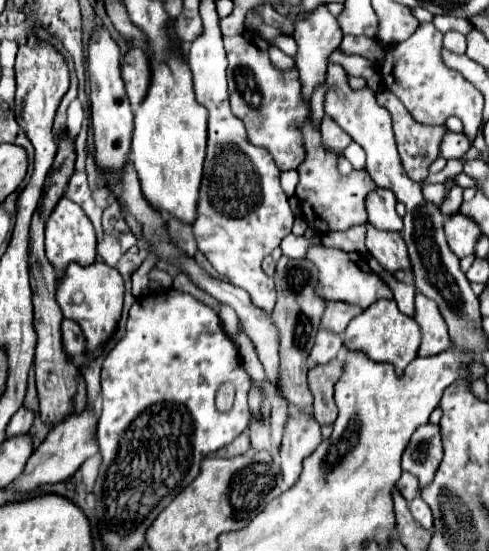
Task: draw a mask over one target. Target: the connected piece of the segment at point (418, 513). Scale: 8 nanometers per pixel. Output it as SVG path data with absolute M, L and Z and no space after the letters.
M417 496L413 502L409 502L409 510L413 514L413 518L423 526L423 528L431 528L433 526L433 516L431 516L431 508L421 500L421 496Z

